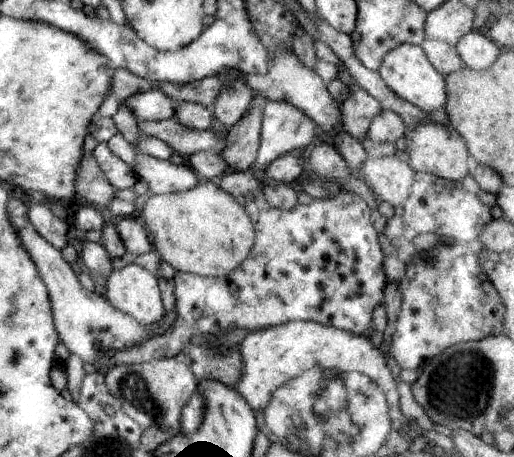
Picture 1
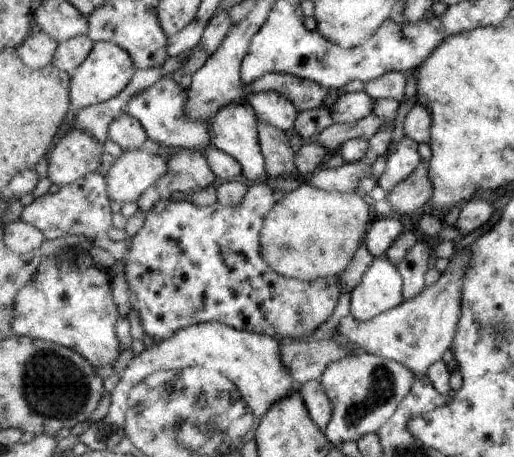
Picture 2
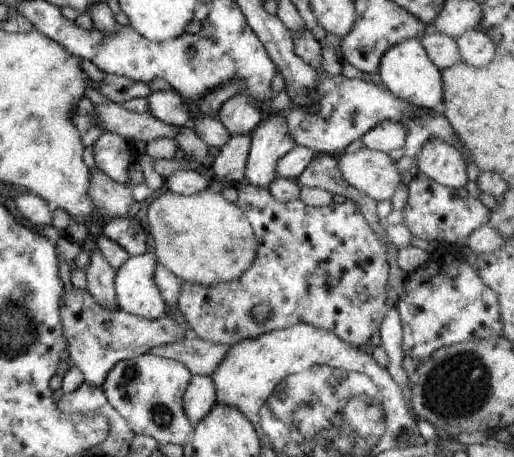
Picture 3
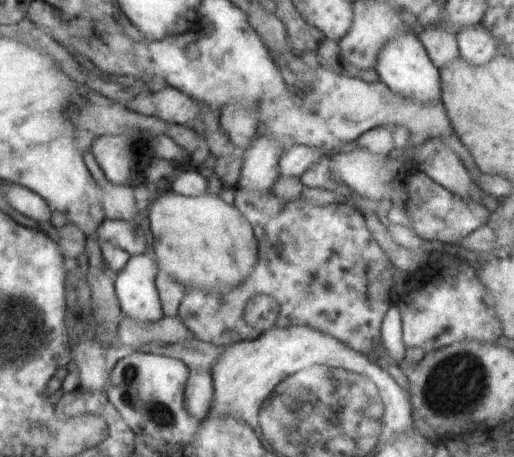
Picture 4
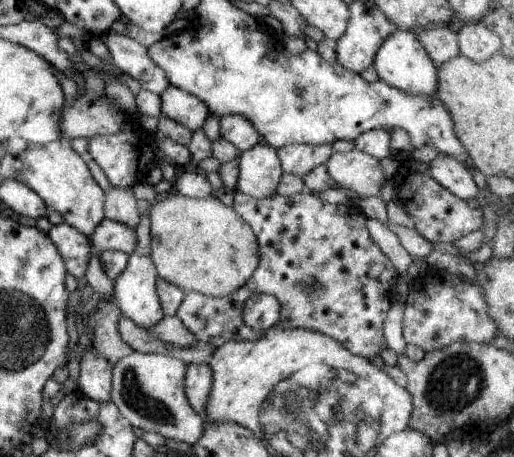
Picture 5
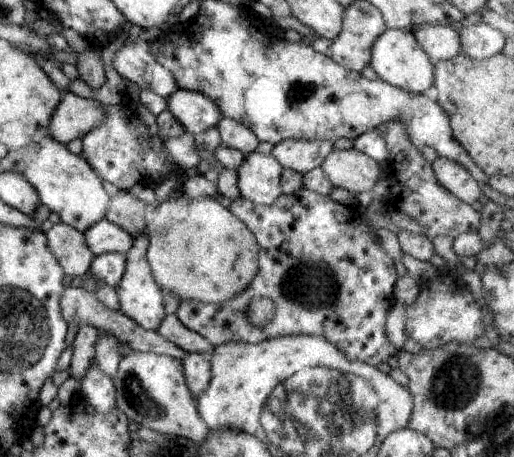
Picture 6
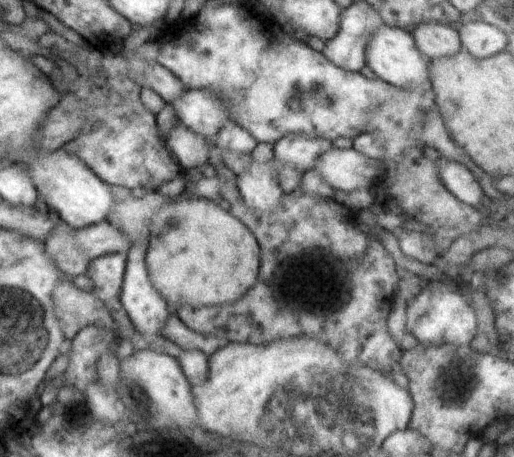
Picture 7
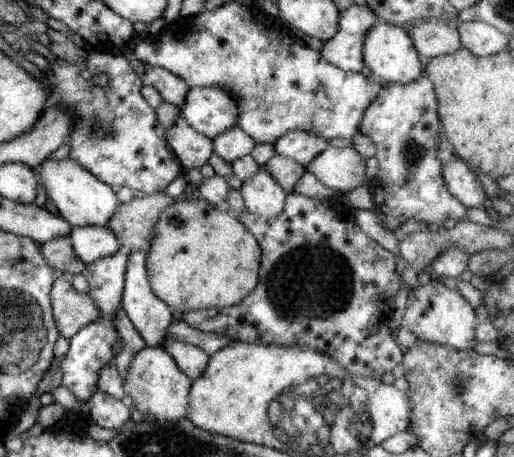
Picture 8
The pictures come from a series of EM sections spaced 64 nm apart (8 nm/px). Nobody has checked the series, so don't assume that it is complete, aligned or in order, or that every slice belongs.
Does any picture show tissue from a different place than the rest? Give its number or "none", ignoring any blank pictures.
none

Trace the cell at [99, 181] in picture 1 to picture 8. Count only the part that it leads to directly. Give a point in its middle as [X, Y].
[134, 223]

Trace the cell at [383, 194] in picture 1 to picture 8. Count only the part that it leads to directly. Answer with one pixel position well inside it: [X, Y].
[343, 170]

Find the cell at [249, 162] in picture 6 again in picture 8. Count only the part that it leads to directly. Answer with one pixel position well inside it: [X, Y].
[262, 195]

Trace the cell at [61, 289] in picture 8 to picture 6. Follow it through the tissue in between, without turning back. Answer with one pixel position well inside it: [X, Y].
[80, 307]

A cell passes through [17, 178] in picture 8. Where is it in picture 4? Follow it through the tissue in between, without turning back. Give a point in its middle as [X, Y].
[27, 202]

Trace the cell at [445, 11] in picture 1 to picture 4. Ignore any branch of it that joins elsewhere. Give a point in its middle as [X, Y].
[464, 9]

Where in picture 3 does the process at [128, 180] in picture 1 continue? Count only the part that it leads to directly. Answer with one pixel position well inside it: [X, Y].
[113, 154]

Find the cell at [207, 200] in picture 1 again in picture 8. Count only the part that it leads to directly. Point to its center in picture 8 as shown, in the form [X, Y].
[200, 259]

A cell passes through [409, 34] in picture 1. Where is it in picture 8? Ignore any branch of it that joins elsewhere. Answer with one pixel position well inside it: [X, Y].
[346, 50]

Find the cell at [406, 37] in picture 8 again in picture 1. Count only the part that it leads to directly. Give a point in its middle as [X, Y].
[406, 71]

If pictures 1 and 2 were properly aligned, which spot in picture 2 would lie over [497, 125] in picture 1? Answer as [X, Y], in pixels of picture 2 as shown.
[16, 125]

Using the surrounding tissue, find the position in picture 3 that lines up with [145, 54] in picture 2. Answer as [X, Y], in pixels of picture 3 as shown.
[368, 54]

